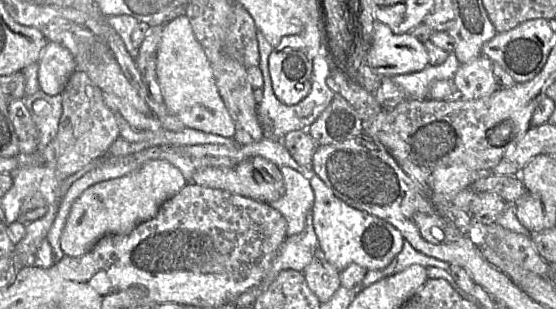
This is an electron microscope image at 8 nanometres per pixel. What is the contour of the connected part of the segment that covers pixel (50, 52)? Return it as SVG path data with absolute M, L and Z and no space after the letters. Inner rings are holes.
M48 41L39 60L40 89L50 96L61 94L76 70L77 62L71 51L61 44Z

